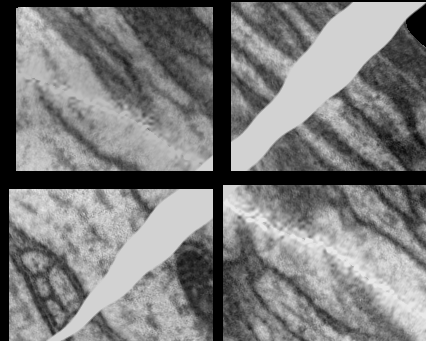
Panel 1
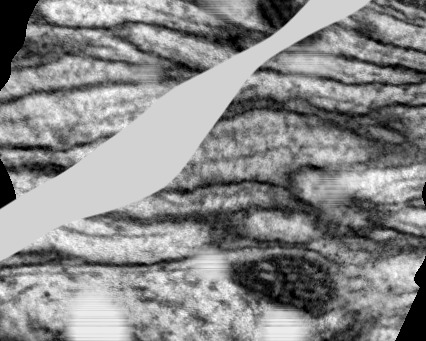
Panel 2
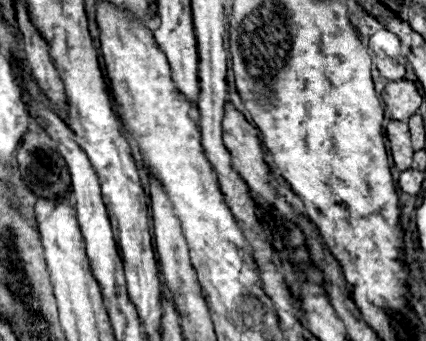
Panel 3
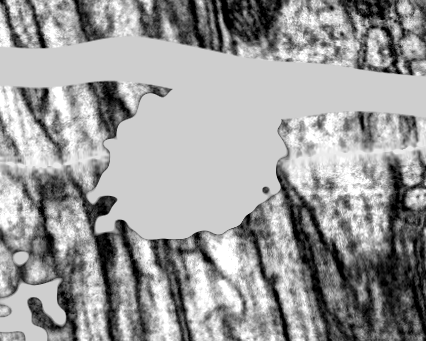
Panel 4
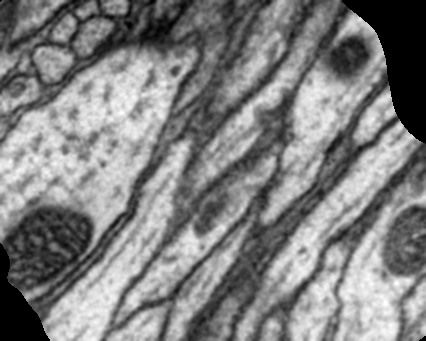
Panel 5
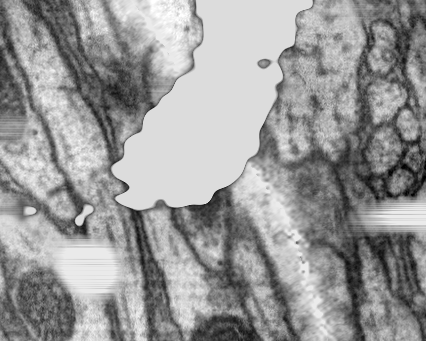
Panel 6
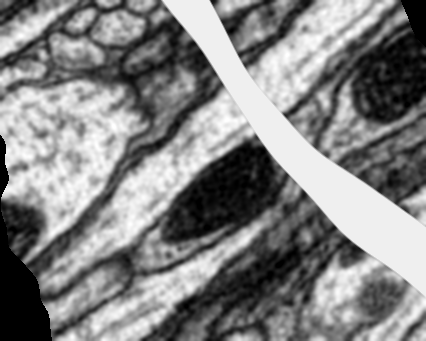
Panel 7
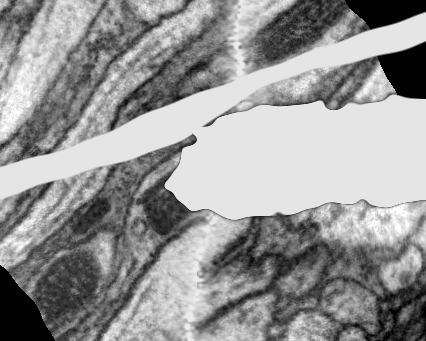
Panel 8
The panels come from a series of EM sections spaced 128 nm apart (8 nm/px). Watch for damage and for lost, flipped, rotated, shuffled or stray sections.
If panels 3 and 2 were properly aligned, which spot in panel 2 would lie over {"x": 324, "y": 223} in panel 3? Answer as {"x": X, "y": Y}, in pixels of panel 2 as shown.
{"x": 133, "y": 269}

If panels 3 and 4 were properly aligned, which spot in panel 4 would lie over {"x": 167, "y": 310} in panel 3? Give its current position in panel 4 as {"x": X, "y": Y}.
{"x": 178, "y": 324}

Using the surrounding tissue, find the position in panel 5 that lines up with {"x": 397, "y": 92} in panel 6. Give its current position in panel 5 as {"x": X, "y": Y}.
{"x": 45, "y": 58}

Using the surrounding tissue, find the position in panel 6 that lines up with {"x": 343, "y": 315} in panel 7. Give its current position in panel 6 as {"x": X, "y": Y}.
{"x": 45, "y": 274}

